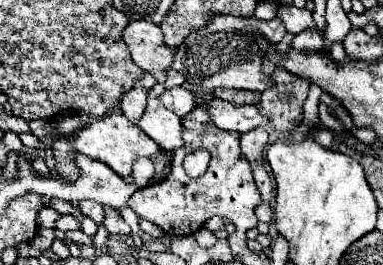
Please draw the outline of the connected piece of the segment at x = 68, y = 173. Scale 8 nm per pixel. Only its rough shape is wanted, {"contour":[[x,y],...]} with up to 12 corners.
{"contour":[[122,112],[52,144],[56,172],[78,178],[72,150],[122,178],[142,156],[166,154]]}

